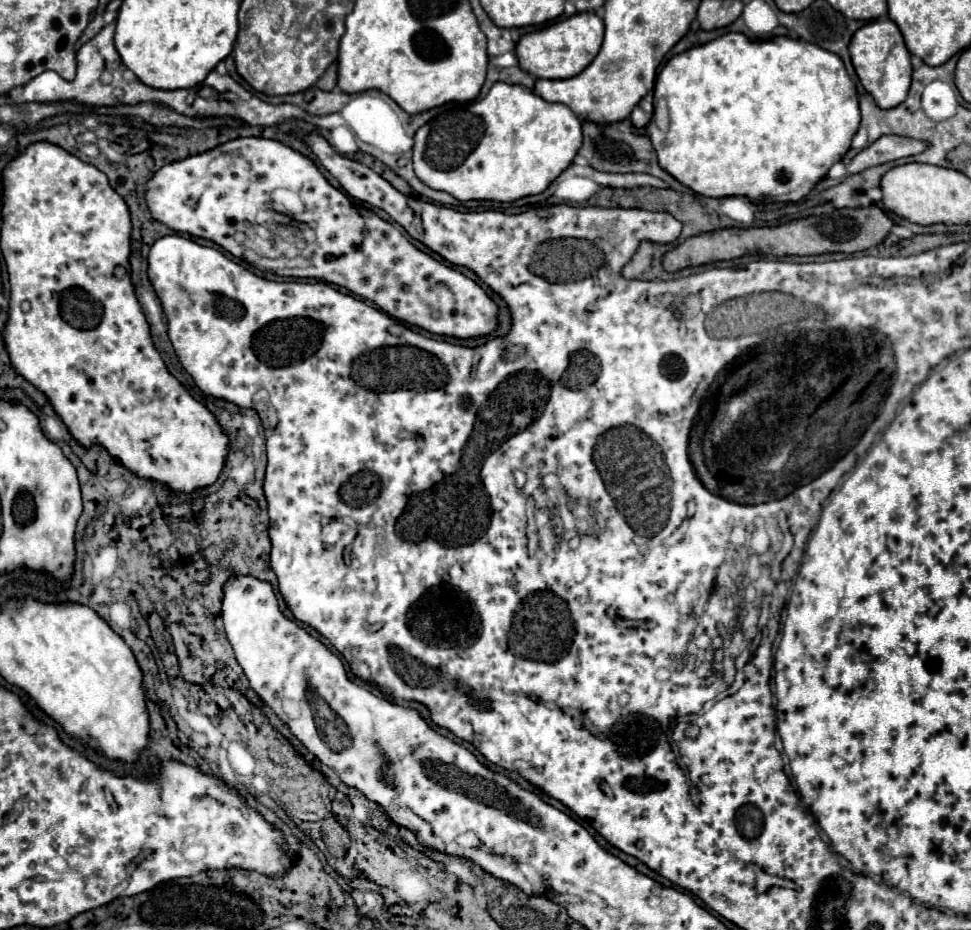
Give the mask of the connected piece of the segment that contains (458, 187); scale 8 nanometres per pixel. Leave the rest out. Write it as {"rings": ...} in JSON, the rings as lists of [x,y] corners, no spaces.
{"rings":[[[496,81],[480,101],[446,103],[434,109],[434,117],[414,135],[414,171],[428,187],[446,191],[460,201],[488,199],[514,201],[526,195],[542,193],[574,159],[582,145],[582,123],[570,107],[548,103],[522,85]]]}

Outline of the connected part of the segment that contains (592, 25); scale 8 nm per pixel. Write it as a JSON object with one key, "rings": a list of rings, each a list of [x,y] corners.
{"rings":[[[576,13],[538,31],[526,33],[516,43],[516,57],[524,71],[538,79],[568,79],[578,75],[598,55],[604,39],[604,23],[596,13]]]}

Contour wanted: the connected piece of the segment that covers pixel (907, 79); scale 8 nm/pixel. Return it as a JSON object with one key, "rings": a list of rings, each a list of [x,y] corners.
{"rings":[[[876,19],[866,23],[854,33],[848,49],[854,69],[860,77],[860,83],[874,97],[880,109],[892,109],[906,99],[912,83],[912,63],[910,63],[910,51],[906,49],[904,37],[900,35],[900,29],[896,27],[894,21]]]}

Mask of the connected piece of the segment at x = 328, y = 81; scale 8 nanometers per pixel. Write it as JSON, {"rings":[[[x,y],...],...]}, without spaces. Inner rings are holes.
{"rings":[[[332,63],[326,69],[326,73],[318,79],[316,87],[320,87],[322,91],[332,91],[332,89],[336,89],[336,79],[338,79],[338,63]]]}

